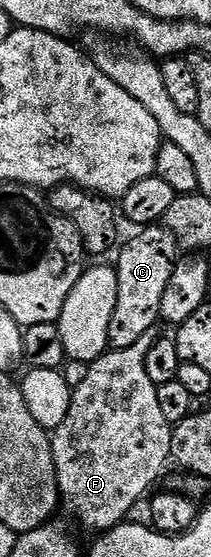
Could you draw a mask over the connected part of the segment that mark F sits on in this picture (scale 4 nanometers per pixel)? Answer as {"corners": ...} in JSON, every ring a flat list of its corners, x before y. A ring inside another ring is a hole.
{"corners":[[149,332,136,342,136,346,108,350,95,360,88,370,88,378,73,389,67,417,52,432,50,449,56,466,61,503,94,534,108,532,123,523,129,517,126,515,141,502,142,495,144,500,155,487,153,484,161,478,166,464,171,463,172,425,160,411,160,402,156,402,158,386,148,378,145,370,145,359,155,339,155,333]]}

